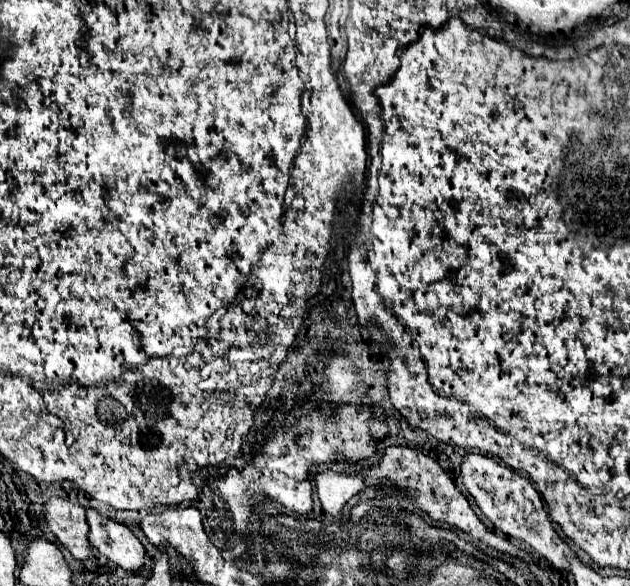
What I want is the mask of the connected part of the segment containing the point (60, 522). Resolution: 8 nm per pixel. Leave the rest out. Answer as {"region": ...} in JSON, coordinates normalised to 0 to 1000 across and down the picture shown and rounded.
{"region":[[[81,848],[75,858],[68,858],[68,869],[68,882],[94,927],[106,933],[119,954],[141,954],[144,930],[138,923],[141,899],[135,889],[135,869],[97,848]]]}

